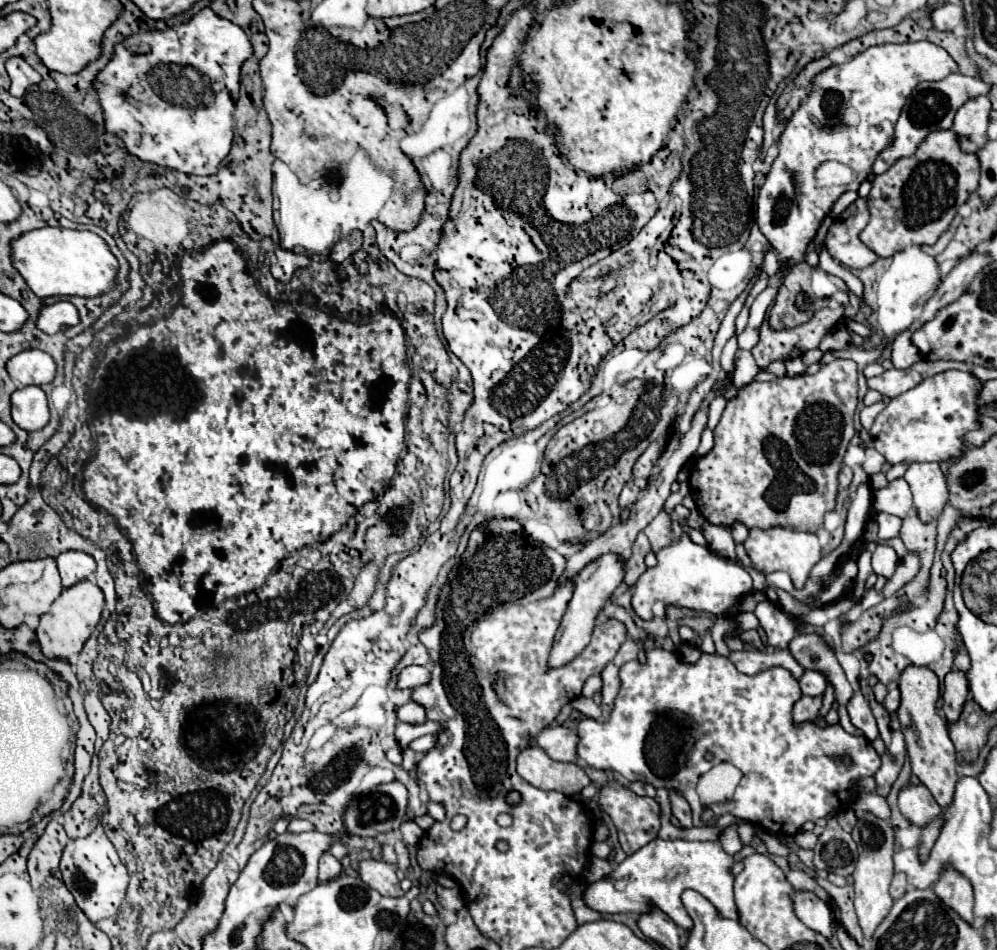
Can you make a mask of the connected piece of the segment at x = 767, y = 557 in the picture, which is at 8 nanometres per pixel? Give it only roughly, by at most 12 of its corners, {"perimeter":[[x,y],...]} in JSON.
{"perimeter":[[750,530],[744,542],[762,574],[804,586],[822,558],[816,534]]}

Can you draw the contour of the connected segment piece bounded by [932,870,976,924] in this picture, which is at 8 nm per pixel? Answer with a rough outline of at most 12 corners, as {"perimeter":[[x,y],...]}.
{"perimeter":[[944,870],[932,890],[968,924],[972,886],[956,870]]}

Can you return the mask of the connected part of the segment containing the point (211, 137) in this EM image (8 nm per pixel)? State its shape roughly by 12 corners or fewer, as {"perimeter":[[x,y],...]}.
{"perimeter":[[204,8],[134,34],[94,88],[144,162],[212,176],[244,30]]}

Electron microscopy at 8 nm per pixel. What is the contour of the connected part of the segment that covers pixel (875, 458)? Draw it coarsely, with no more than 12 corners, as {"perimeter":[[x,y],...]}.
{"perimeter":[[866,448],[864,470],[880,472],[884,456],[876,448]]}

